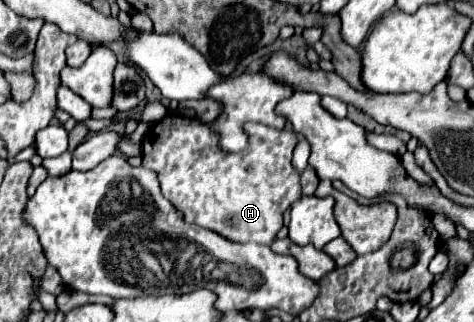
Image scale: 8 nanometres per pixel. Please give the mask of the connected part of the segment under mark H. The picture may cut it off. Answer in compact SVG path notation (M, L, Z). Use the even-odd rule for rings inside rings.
M167 115L151 125L143 139L143 167L159 175L163 195L185 215L185 221L213 229L231 241L269 245L283 227L283 213L301 197L299 175L291 165L291 153L297 145L297 137L289 129L279 131L259 123L249 123L245 129L251 137L249 147L241 153L225 153L219 149L217 137L207 123L185 115Z

